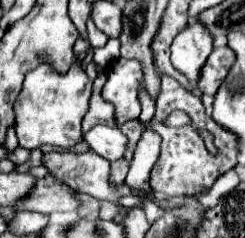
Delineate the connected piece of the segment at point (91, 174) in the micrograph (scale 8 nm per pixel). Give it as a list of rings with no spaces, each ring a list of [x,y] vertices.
[[[48,152],[42,154],[42,164],[50,170],[58,180],[68,182],[68,186],[80,188],[84,194],[98,196],[98,200],[120,200],[120,196],[130,194],[130,188],[118,186],[114,188],[108,182],[110,162],[94,152],[74,154],[74,152]]]

